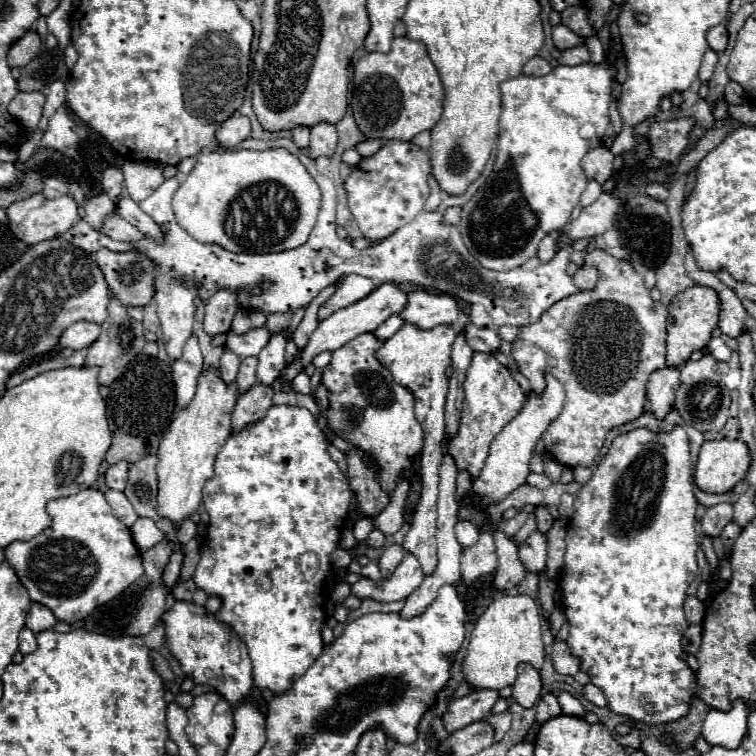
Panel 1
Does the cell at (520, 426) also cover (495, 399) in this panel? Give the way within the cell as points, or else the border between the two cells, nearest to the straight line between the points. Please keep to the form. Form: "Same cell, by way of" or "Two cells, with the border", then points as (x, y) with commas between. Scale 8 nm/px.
Two cells, with the border (473, 481), (478, 478), (484, 467), (492, 440), (520, 412), (526, 401), (526, 394)

